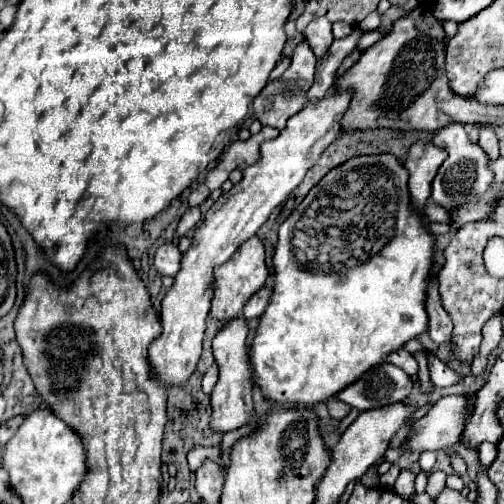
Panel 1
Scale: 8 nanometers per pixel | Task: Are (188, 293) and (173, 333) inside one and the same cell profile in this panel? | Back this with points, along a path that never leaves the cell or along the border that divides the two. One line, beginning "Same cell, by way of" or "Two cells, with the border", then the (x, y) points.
Same cell, by way of (181, 312)

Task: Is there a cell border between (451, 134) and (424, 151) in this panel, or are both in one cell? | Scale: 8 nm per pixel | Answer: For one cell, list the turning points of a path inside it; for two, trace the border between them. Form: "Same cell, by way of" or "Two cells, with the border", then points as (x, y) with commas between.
Two cells, with the border (430, 136), (432, 143), (437, 148), (444, 149), (445, 154), (447, 154), (445, 161), (440, 165), (437, 175), (432, 181), (430, 201)

